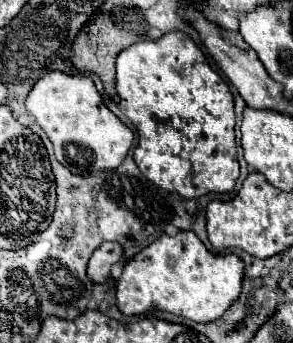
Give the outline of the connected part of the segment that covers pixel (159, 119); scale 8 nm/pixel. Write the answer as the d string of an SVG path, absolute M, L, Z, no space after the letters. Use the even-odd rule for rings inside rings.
M172 31L162 35L156 41L140 41L132 47L124 49L116 59L116 91L120 97L120 111L132 121L132 125L138 129L138 147L134 149L134 161L142 175L150 179L156 187L162 187L170 193L178 193L184 199L196 199L206 193L228 193L234 189L238 179L238 161L236 161L236 141L234 141L234 99L230 93L230 87L226 81L208 65L206 55L196 47L196 43L184 33L184 31Z

